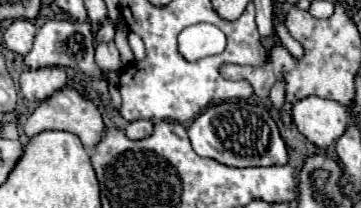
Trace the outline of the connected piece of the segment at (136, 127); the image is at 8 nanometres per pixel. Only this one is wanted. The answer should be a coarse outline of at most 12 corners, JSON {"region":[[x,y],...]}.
{"region":[[136,120],[126,126],[130,140],[152,134],[152,120]]}

